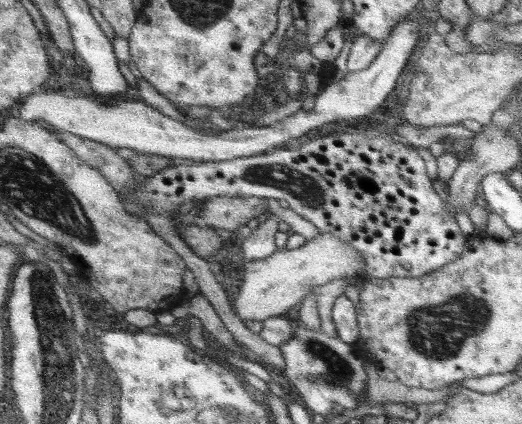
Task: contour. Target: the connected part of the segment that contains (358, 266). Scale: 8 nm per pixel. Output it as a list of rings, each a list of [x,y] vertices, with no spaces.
[[[319,233],[311,240],[306,240],[306,243],[299,248],[291,250],[281,248],[271,256],[257,260],[257,262],[244,262],[242,264],[242,276],[238,283],[240,285],[239,294],[235,298],[233,310],[242,322],[245,320],[262,322],[269,317],[281,316],[289,308],[299,304],[316,286],[323,286],[323,284],[334,279],[343,279],[343,277],[358,276],[361,278],[363,266],[365,266],[363,258],[360,257],[358,250],[352,244],[327,233]]]

